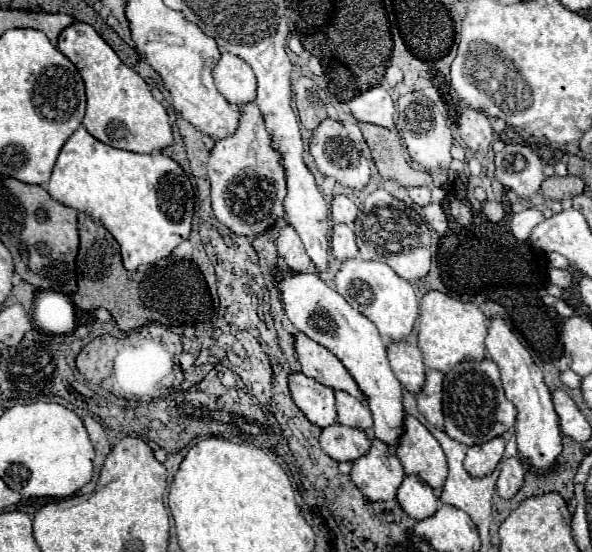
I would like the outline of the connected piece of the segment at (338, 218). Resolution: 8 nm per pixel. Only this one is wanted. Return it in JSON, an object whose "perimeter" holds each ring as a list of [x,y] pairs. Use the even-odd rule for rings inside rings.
{"perimeter":[[[335,196],[331,202],[331,218],[333,222],[353,224],[359,214],[359,208],[347,196]]]}

